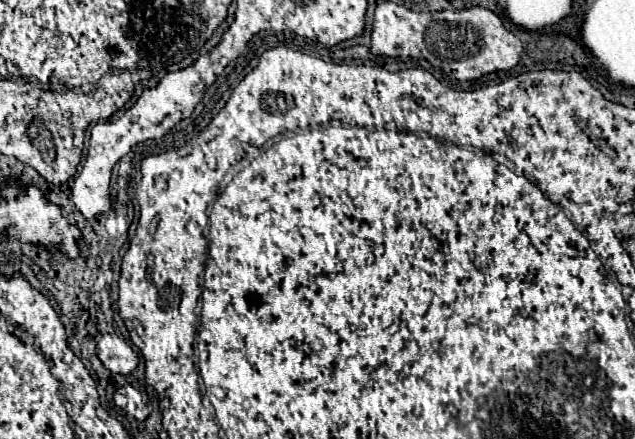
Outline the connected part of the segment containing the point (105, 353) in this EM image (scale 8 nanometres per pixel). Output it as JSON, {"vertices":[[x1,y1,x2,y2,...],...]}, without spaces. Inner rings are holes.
{"vertices":[[103,334,97,342,97,356,115,374,131,374,139,362,137,352,117,334]]}

